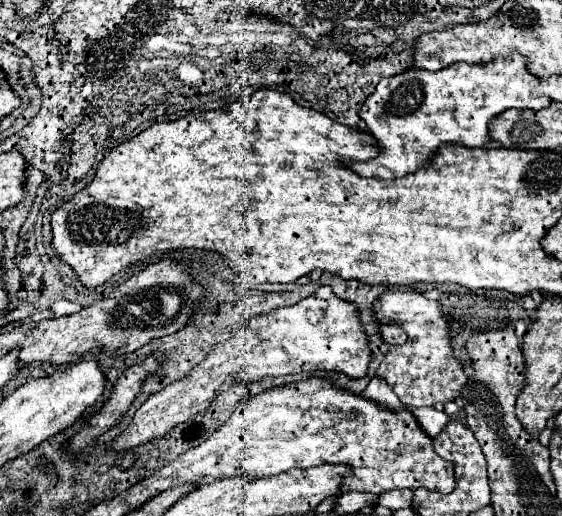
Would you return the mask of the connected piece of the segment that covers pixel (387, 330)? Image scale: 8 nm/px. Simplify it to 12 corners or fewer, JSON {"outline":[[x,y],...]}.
{"outline":[[381,326],[387,344],[405,344],[407,334],[397,326]]}

